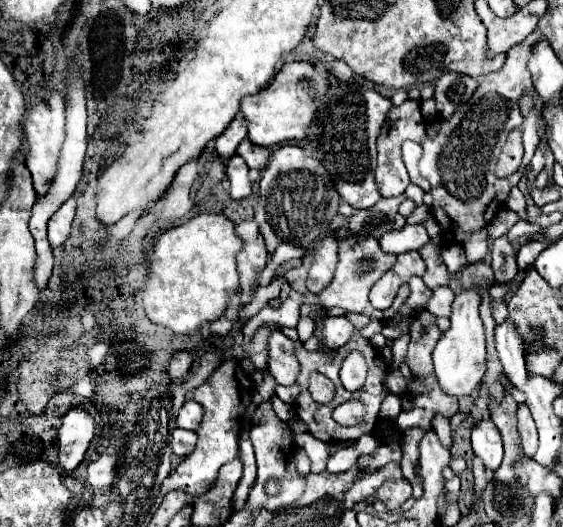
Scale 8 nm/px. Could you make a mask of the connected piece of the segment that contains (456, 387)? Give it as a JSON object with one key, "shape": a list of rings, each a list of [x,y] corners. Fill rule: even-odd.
{"shape":[[[482,280],[480,286],[468,288],[460,292],[454,298],[452,304],[452,326],[442,334],[438,340],[432,358],[436,368],[436,378],[440,382],[440,388],[450,396],[468,396],[472,390],[482,382],[482,376],[486,374],[486,338],[484,338],[484,324],[480,318],[480,290],[490,290],[492,282]]]}

